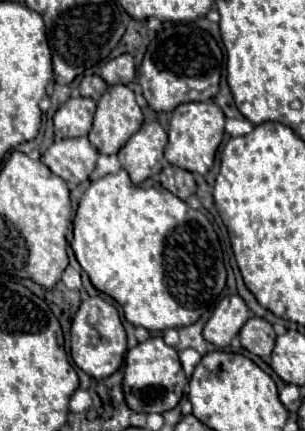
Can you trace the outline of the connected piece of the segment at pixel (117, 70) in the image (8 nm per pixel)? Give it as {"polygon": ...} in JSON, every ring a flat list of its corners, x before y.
{"polygon":[[121,54,113,58,101,68,101,78,111,86,129,84,131,80,135,80,135,58,131,54]]}

